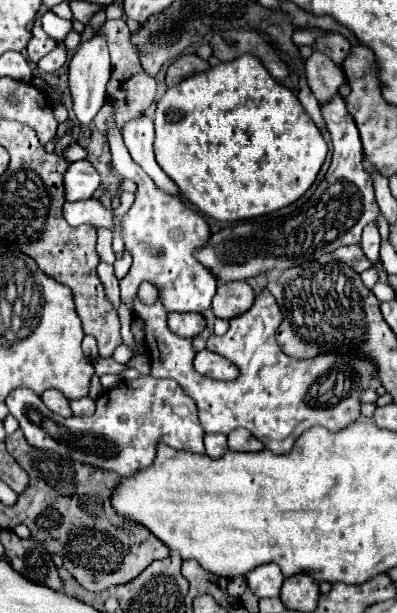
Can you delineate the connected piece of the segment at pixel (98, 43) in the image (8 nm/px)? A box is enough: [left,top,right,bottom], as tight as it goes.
[69,34,111,124]

